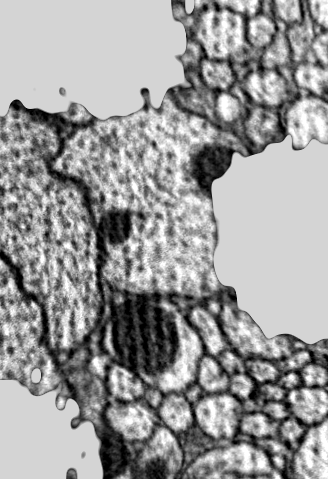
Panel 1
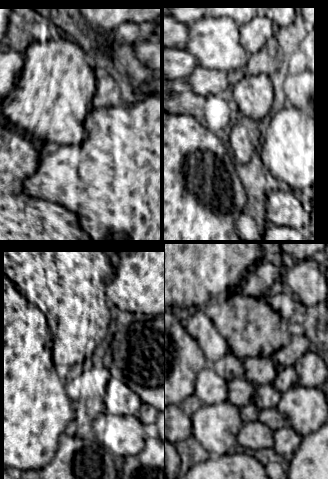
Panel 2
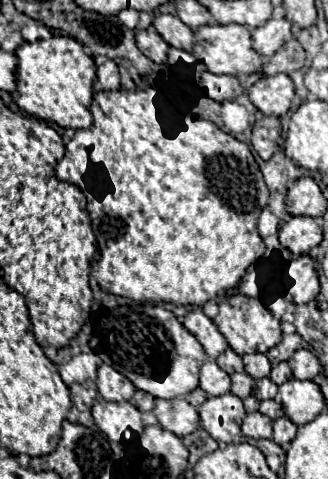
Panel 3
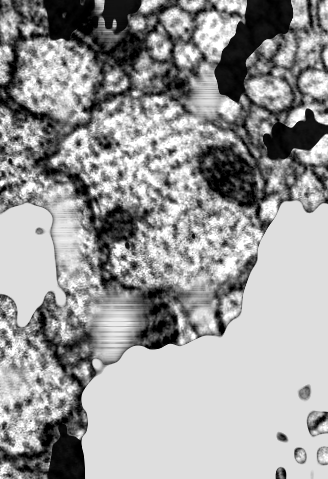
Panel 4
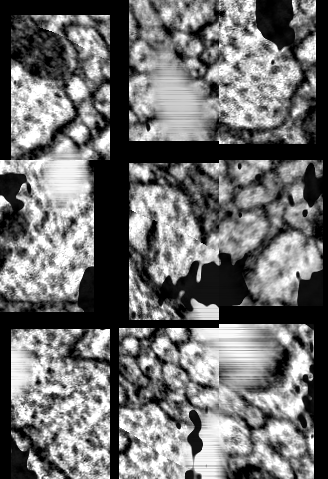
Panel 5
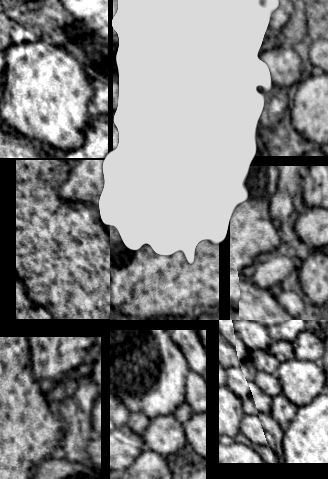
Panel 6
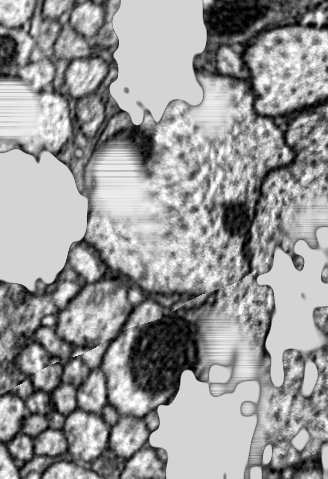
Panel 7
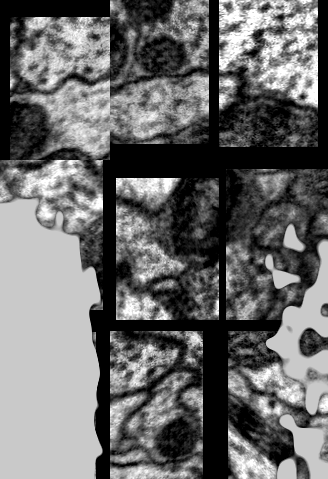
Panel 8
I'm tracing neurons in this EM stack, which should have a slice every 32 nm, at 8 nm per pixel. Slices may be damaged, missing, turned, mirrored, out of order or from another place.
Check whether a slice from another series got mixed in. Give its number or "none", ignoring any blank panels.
8

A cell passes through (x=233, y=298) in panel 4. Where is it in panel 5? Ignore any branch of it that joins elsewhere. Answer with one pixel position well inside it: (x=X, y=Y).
(x=182, y=6)

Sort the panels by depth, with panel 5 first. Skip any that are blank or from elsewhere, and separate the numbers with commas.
5, 2, 3, 7, 1, 6, 4

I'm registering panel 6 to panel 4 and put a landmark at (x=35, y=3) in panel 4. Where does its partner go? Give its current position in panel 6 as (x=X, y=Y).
(x=25, y=9)

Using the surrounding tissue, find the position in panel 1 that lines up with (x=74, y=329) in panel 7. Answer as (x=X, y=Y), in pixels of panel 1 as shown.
(x=272, y=348)

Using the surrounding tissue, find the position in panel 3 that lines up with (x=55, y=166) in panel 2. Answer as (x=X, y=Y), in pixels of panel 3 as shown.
(x=75, y=150)

